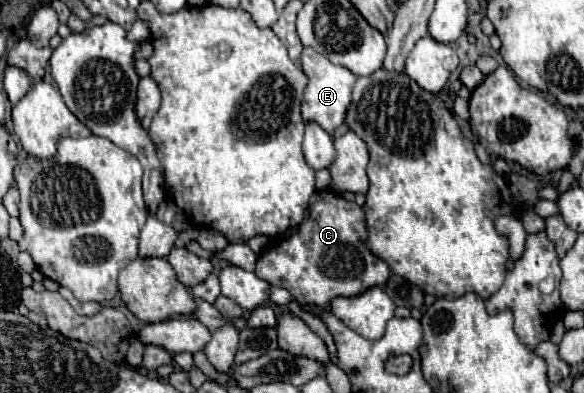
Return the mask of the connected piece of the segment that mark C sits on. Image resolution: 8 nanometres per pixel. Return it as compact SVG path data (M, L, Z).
M317 191L311 197L311 213L291 237L271 239L271 245L257 257L255 273L275 287L289 289L301 305L325 307L333 297L359 295L367 287L383 287L389 267L365 245L363 209L333 191Z

